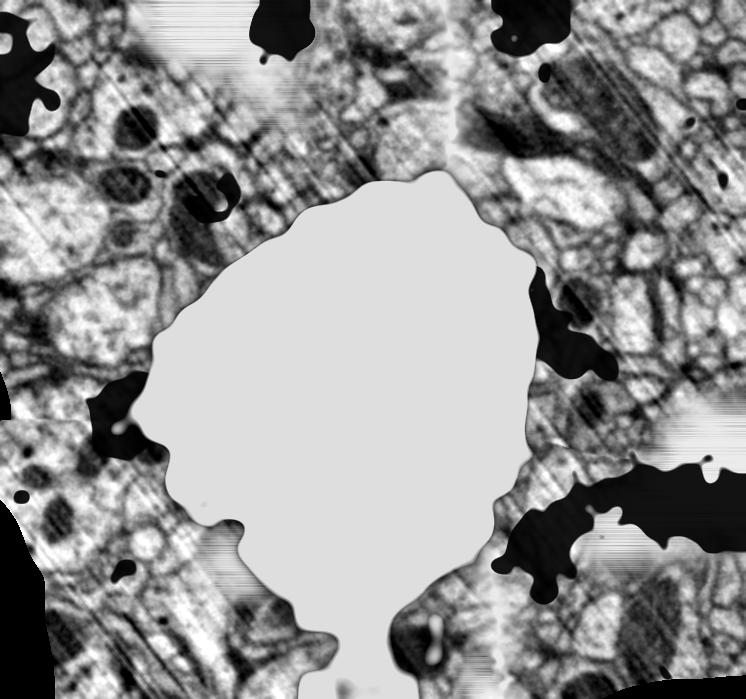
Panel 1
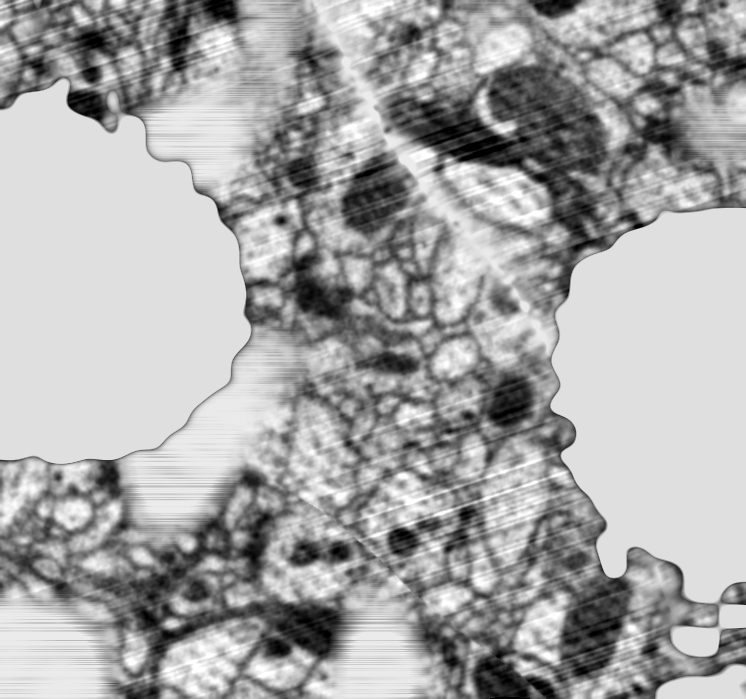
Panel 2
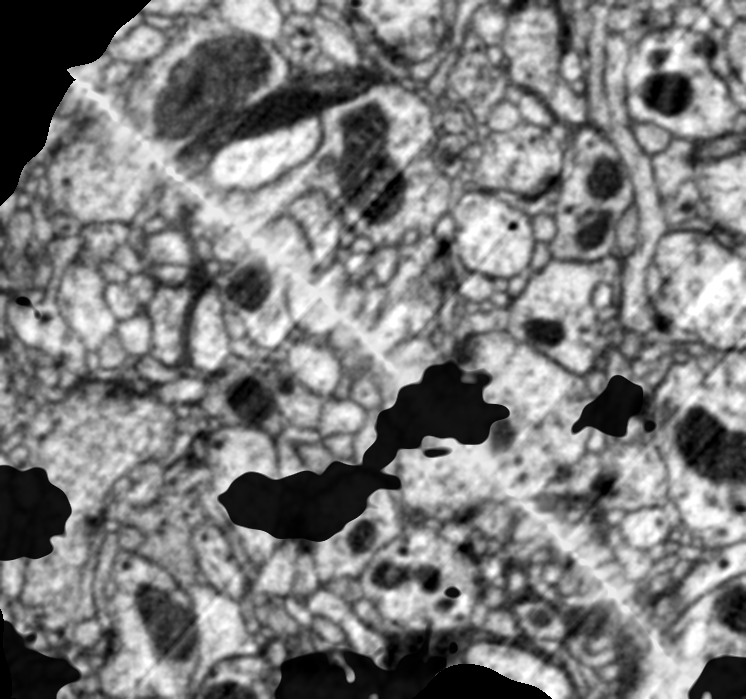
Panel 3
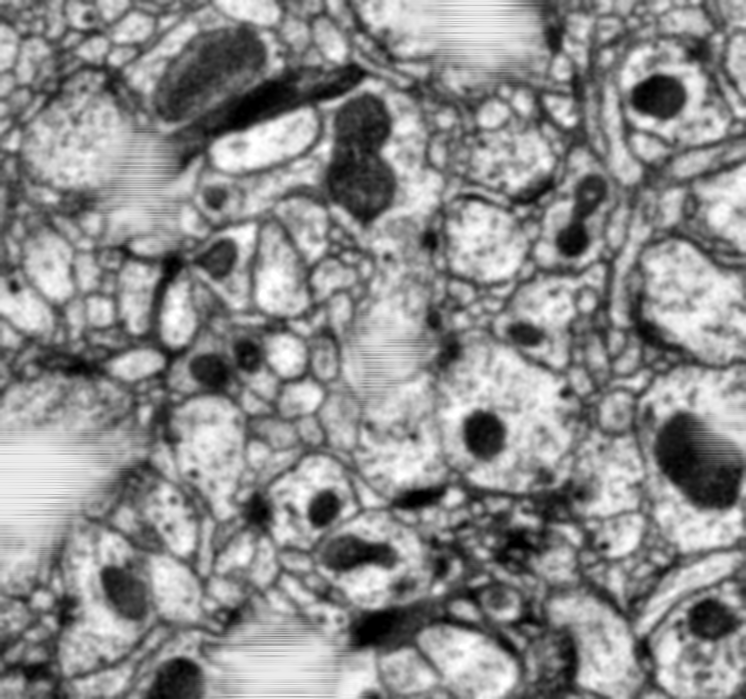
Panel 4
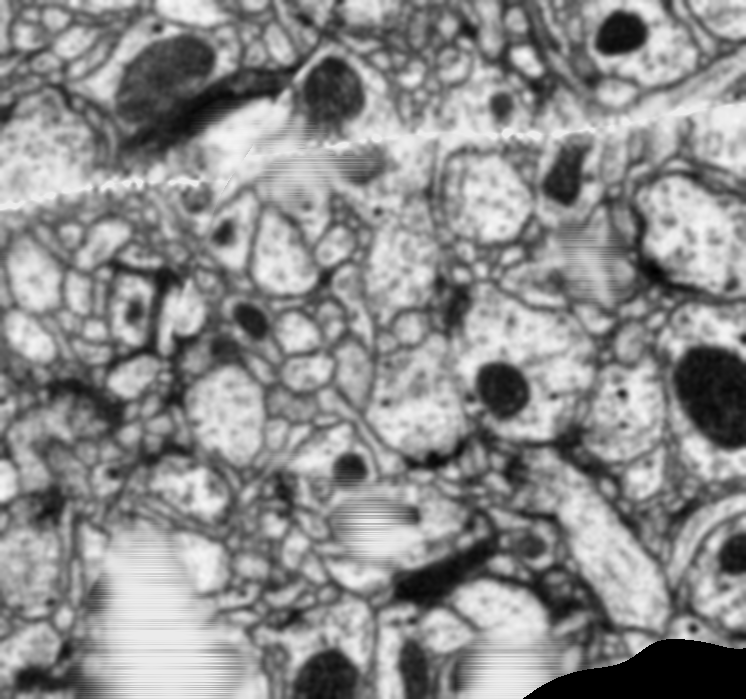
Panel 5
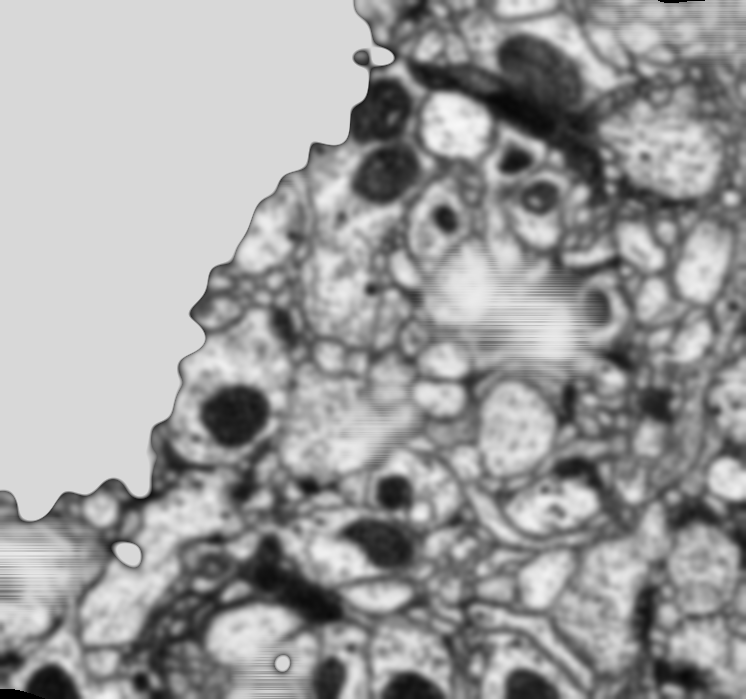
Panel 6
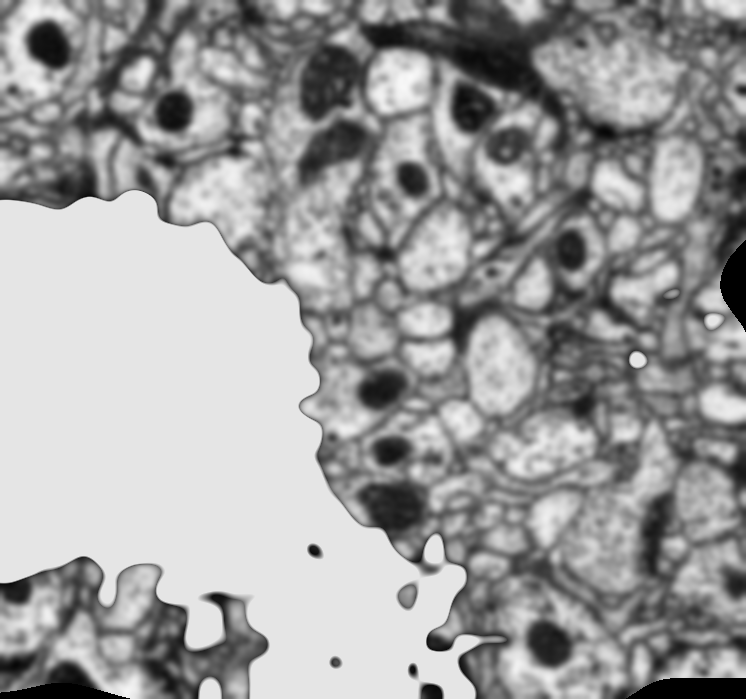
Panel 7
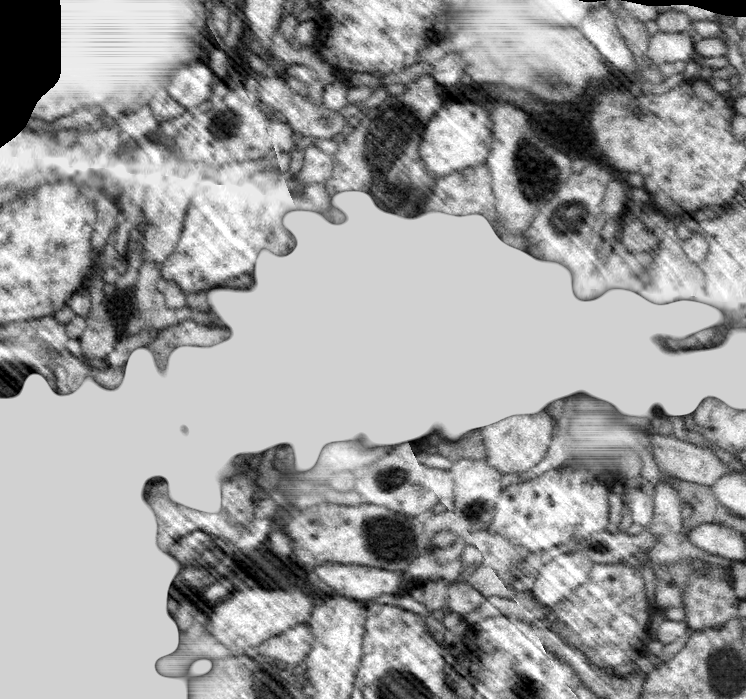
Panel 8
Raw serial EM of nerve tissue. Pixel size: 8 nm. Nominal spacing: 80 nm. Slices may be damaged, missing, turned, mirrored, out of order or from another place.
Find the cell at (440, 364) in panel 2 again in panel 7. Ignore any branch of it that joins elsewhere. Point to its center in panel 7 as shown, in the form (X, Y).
(434, 320)

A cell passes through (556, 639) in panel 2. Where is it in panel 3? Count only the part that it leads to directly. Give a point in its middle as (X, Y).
(219, 621)

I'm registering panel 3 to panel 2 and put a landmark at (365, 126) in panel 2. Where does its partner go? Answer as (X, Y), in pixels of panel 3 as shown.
(386, 115)

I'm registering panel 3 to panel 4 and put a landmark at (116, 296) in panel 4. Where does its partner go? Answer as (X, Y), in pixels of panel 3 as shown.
(147, 323)

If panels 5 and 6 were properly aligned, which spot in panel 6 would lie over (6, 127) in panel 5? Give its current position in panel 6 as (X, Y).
(702, 123)

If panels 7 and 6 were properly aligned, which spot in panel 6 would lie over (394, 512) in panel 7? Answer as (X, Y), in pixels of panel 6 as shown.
(394, 549)

